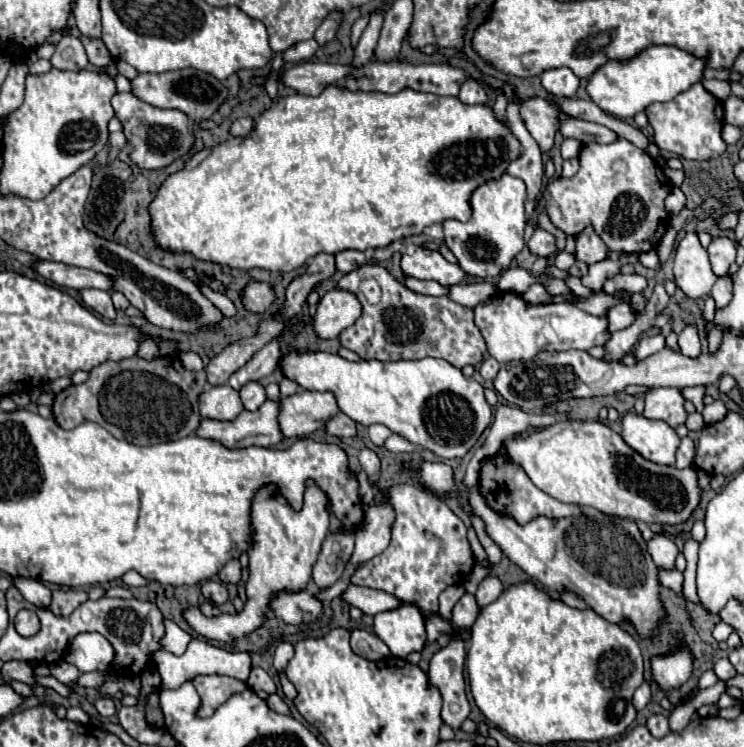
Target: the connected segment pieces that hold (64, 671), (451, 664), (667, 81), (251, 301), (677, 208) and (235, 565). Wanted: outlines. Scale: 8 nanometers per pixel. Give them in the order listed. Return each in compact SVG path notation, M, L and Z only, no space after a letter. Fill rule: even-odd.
M58 662L58 664L50 664L50 674L54 678L58 678L62 684L70 684L74 680L78 680L80 672L76 670L76 666L68 664L68 662Z
M452 638L446 648L430 660L428 682L438 688L442 696L442 720L452 730L458 730L462 722L470 714L470 704L466 698L464 684L464 660L466 660L466 644L458 638Z
M648 46L630 60L608 60L588 78L586 92L604 112L626 120L634 118L638 112L644 112L652 102L668 102L692 84L700 82L704 66L706 60L696 58L676 46Z
M248 282L242 294L242 304L254 314L264 314L276 300L276 292L268 282Z
M674 188L674 190L670 192L670 196L665 200L666 211L670 216L673 216L678 214L685 206L686 198L684 198L682 190L680 190L680 188Z
M230 560L222 570L220 570L220 580L224 584L238 584L240 580L240 562L238 560Z

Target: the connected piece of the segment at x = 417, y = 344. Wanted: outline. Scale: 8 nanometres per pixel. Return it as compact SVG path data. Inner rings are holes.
M364 264L358 270L344 274L336 288L356 294L362 304L362 316L354 326L340 334L340 344L360 358L370 360L420 360L420 358L442 358L456 368L478 366L486 356L486 342L474 324L474 310L452 302L448 296L424 296L408 290L382 266ZM374 278L380 284L380 302L370 306L360 292L360 282Z

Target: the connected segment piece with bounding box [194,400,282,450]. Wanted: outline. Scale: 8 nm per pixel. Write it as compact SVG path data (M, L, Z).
M266 400L258 410L244 410L232 422L204 418L200 420L200 426L194 434L200 438L218 440L222 446L228 446L230 450L248 446L272 448L282 440L282 432L278 426L278 410L278 402Z

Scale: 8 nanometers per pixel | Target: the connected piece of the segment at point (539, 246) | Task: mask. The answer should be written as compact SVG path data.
M536 228L534 234L532 234L532 238L528 240L528 248L530 248L530 252L532 252L534 256L544 256L544 258L546 258L546 256L550 256L550 254L556 252L554 236L548 234L548 232L542 230L542 228Z

